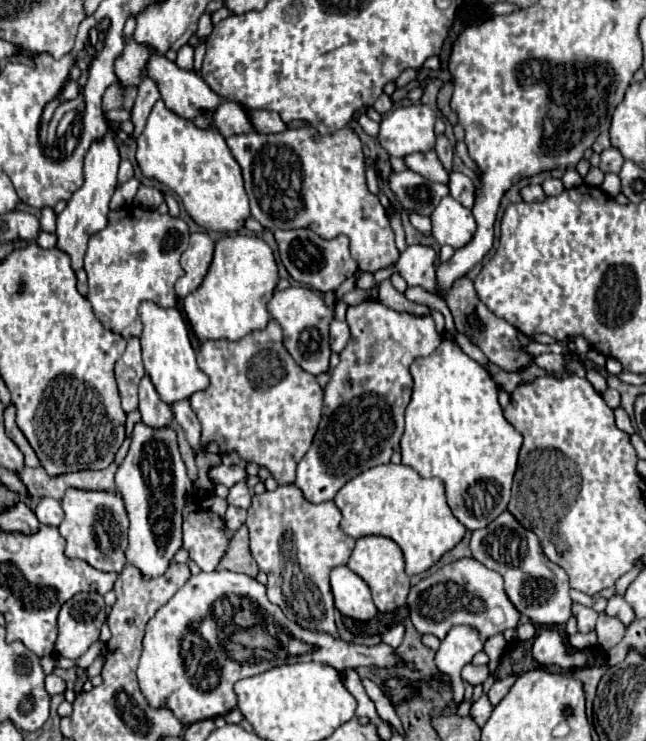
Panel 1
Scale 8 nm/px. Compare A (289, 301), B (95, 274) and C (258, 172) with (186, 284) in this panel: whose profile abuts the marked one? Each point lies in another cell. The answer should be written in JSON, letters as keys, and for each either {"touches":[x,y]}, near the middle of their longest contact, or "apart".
{"A":"apart","B":{"touches":[182,269]},"C":"apart"}

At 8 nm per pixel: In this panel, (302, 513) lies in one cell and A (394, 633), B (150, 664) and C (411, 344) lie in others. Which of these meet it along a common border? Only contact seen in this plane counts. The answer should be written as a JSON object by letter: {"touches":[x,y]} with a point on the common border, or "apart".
{"A":"apart","B":{"touches":[295,620]},"C":{"touches":[306,499]}}

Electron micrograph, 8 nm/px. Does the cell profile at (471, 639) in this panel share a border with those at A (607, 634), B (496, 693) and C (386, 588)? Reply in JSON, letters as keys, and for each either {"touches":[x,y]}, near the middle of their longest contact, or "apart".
{"A":"apart","B":"apart","C":"apart"}

